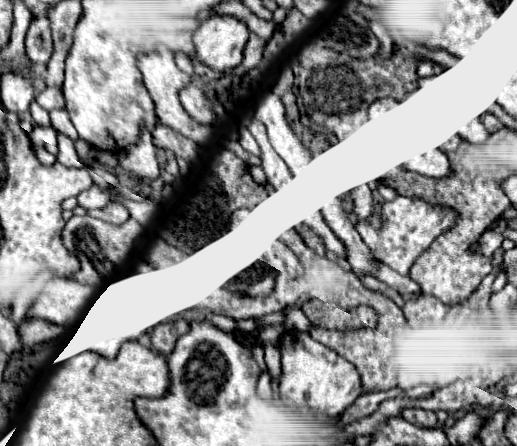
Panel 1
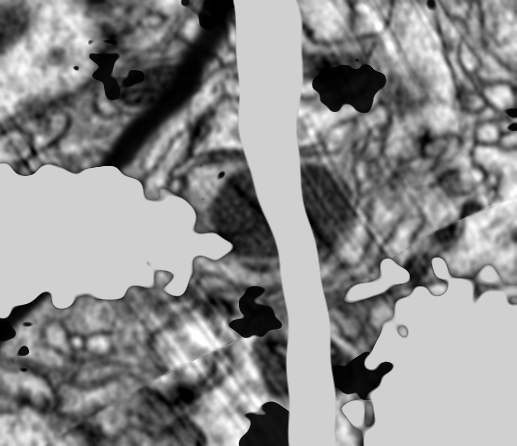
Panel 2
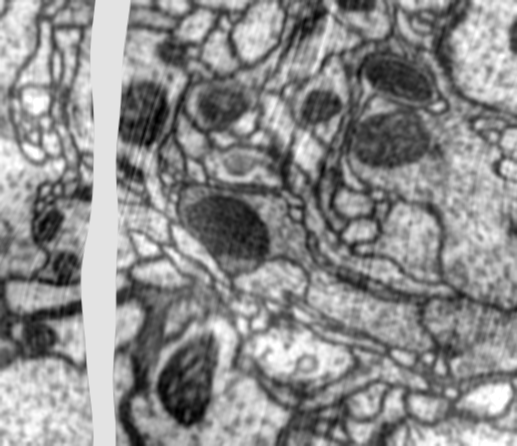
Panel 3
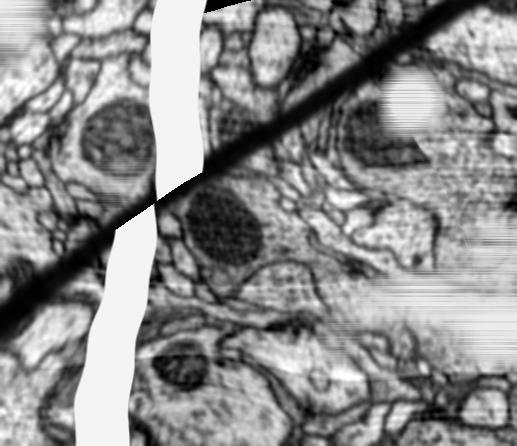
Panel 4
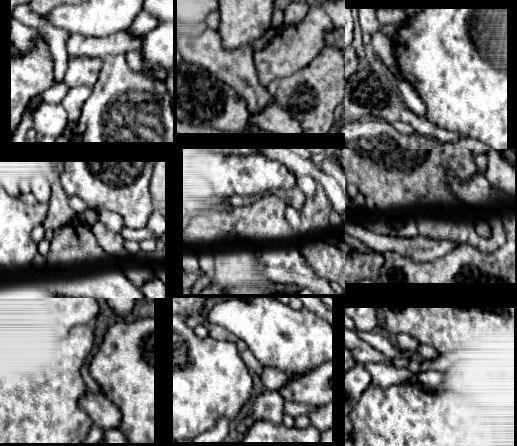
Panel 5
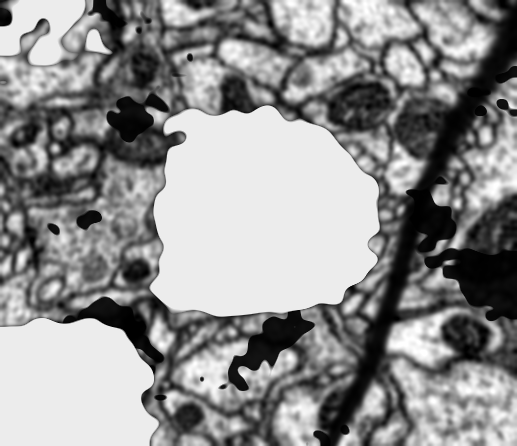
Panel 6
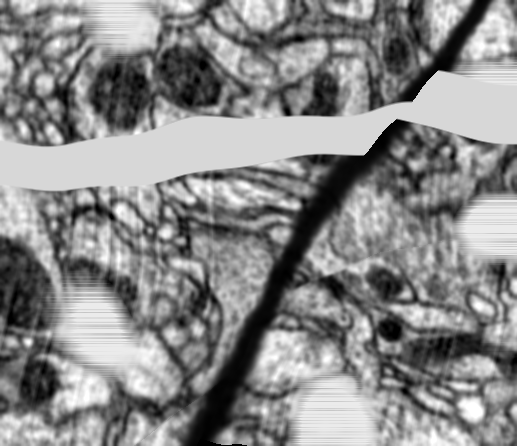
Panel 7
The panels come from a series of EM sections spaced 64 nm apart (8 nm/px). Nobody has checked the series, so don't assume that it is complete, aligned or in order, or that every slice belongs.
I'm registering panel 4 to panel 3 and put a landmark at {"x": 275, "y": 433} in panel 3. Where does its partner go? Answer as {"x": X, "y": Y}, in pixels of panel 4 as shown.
{"x": 283, "y": 441}

